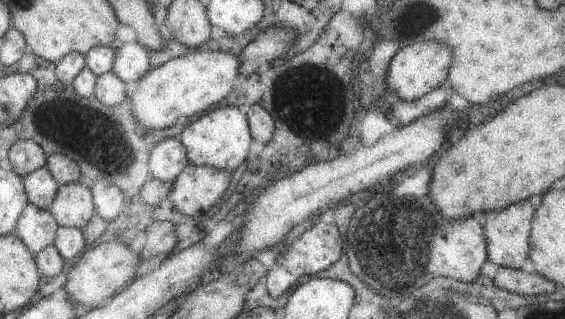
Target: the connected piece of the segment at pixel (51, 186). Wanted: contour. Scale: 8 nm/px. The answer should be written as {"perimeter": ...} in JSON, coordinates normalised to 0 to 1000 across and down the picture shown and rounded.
{"perimeter":[[[73,520],[44,545],[37,564],[48,633],[81,658],[97,621],[97,599],[104,589],[97,558],[87,545],[80,520]]]}

